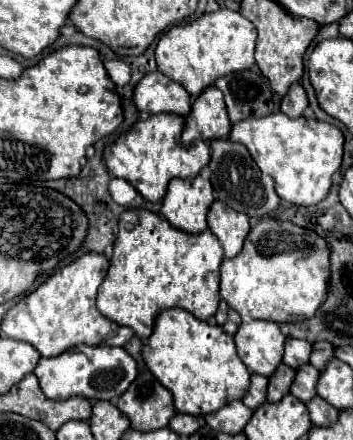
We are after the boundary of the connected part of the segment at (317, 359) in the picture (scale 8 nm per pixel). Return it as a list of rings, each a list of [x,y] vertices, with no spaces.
[[[327,341],[315,343],[313,353],[311,353],[311,365],[315,365],[319,371],[323,371],[325,363],[329,363],[329,359],[333,359],[333,351],[335,351],[335,345],[331,345]]]

